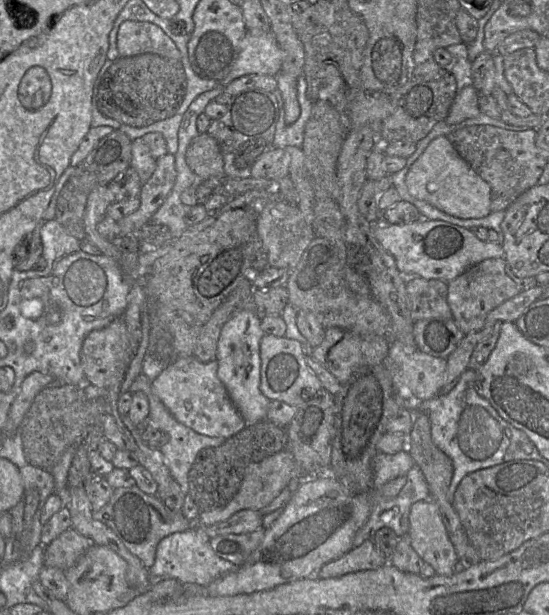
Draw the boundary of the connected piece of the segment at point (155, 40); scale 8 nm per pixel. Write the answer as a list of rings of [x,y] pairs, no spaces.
[[[123,22],[117,34],[117,49],[119,57],[149,53],[181,61],[181,53],[175,43],[161,28],[149,22]]]

